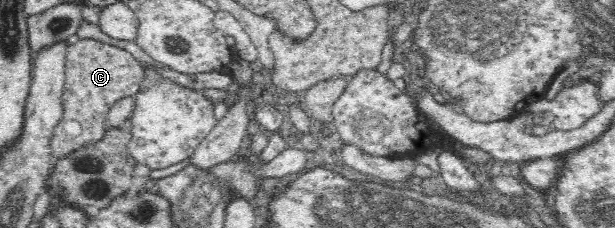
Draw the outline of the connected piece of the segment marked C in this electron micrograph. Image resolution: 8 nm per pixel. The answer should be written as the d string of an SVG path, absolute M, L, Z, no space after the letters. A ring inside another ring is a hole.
M80 38L73 45L68 45L66 55L66 80L62 95L64 113L53 127L53 135L49 139L51 156L55 161L87 144L102 140L107 128L106 115L111 106L139 91L145 71L127 50L93 39Z

